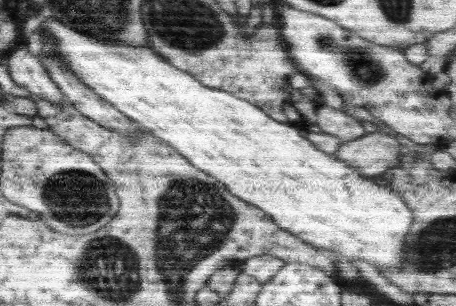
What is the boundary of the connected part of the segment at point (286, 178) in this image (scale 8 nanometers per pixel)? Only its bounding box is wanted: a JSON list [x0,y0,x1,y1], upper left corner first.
[41,20,412,266]

